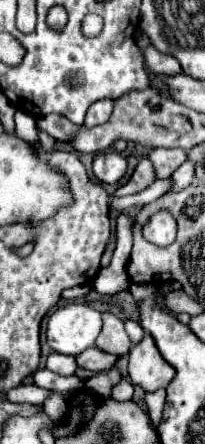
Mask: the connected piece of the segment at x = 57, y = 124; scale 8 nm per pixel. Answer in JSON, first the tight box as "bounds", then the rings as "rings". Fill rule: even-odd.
{"bounds":[37,114,80,142],"rings":[[[48,114],[37,119],[37,128],[48,133],[56,140],[67,142],[80,127],[73,124],[64,116]]]}

